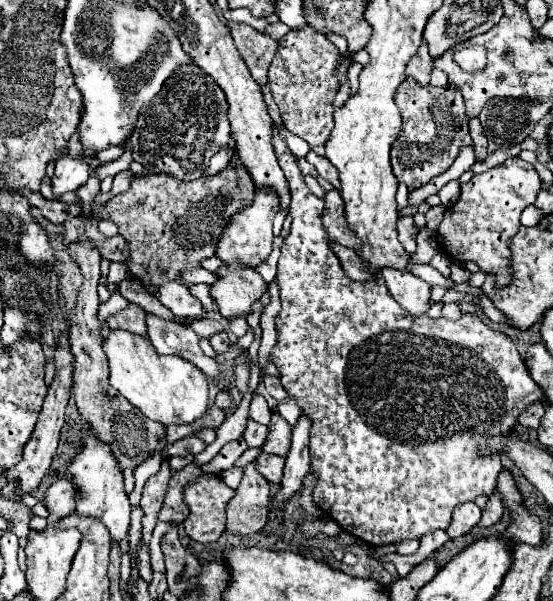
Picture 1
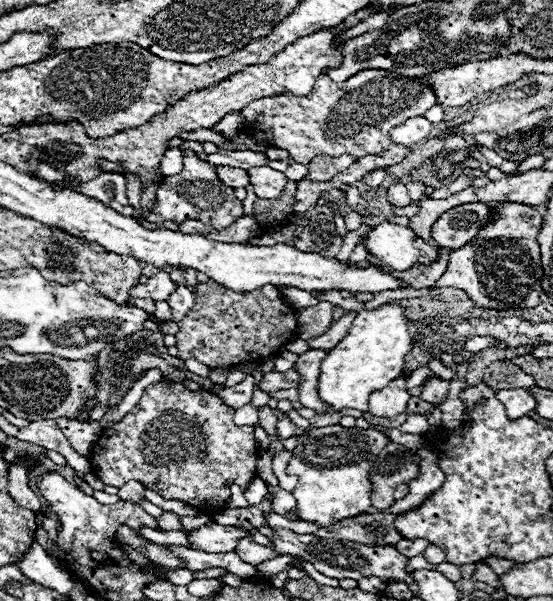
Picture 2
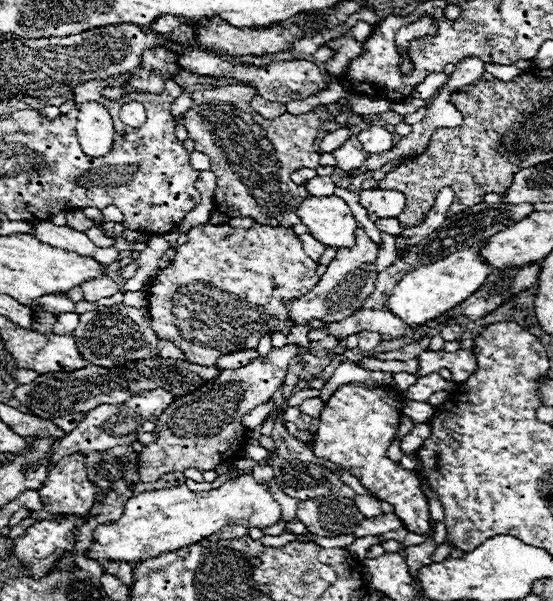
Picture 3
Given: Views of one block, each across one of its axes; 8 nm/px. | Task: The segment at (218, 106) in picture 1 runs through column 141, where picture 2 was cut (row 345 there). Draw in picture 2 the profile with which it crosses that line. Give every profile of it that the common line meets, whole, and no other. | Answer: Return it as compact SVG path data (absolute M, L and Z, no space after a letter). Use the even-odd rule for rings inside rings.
M140 330L140 332L136 332L136 334L128 336L128 338L122 338L122 340L114 342L114 344L110 344L106 350L102 350L100 354L96 354L94 358L98 360L100 368L102 368L102 372L98 374L100 392L98 392L98 396L96 396L94 400L88 402L88 406L92 408L96 402L102 402L102 404L104 404L104 402L110 402L110 406L120 404L124 392L132 388L132 384L134 384L132 380L134 380L136 374L142 372L142 368L148 368L148 370L150 370L150 368L160 368L164 382L184 382L190 390L198 390L200 386L198 386L196 382L186 380L186 378L182 376L182 370L186 370L186 368L184 368L184 360L172 358L172 356L168 354L168 350L164 348L162 338L164 338L162 332Z

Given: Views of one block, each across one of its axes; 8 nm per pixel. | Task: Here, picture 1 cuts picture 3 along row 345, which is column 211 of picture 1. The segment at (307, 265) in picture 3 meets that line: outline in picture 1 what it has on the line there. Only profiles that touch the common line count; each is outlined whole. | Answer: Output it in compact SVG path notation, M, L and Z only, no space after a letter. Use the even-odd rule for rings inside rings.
M228 164L214 176L202 174L190 182L178 180L174 174L134 176L130 190L102 204L98 216L118 226L130 246L126 260L130 274L154 296L162 284L180 280L184 270L202 268L202 260L216 256L216 246L230 218L250 206L254 194L254 180L244 164Z

